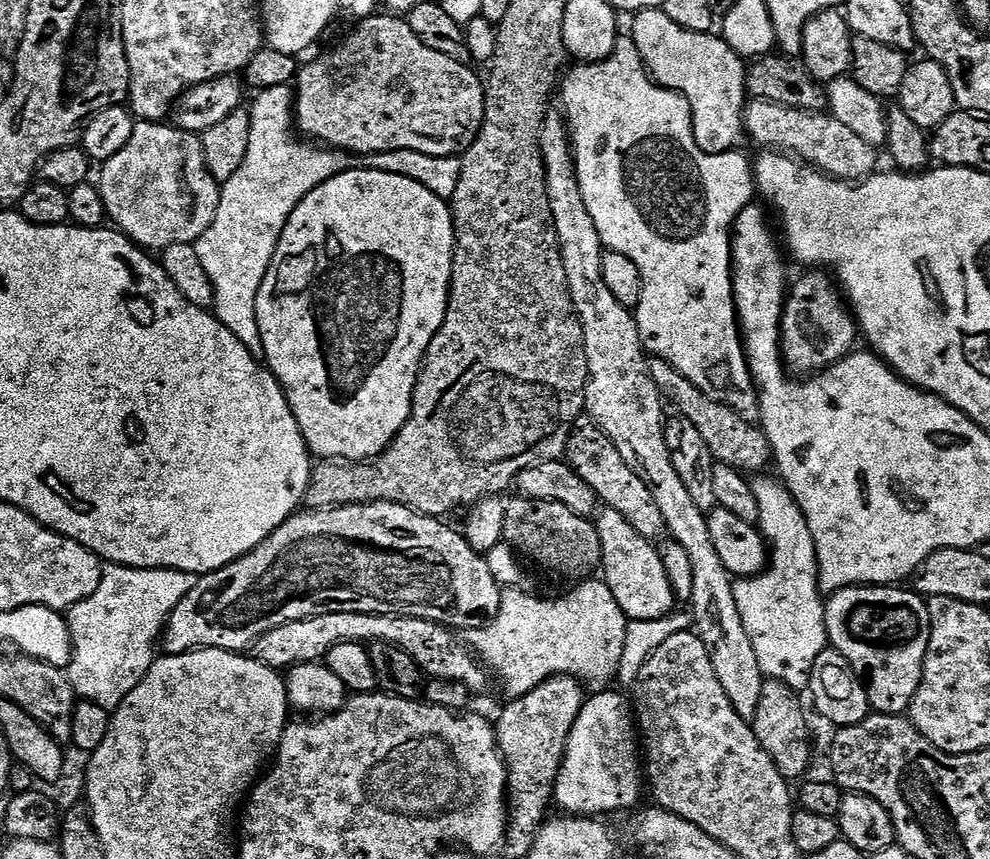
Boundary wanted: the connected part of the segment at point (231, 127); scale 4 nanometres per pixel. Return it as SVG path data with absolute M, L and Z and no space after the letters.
M289 85L265 88L255 95L252 113L241 110L230 114L230 118L218 122L218 126L210 126L210 130L202 134L208 169L222 187L214 222L210 222L208 229L195 242L198 258L206 274L210 274L210 282L216 291L214 315L226 327L238 330L240 340L253 354L262 349L262 334L258 330L256 313L258 290L262 290L262 278L266 278L266 270L270 270L274 250L290 214L294 214L298 202L302 202L310 190L345 171L350 164L343 151L317 146L312 142L300 144L301 137L294 127L294 92Z

